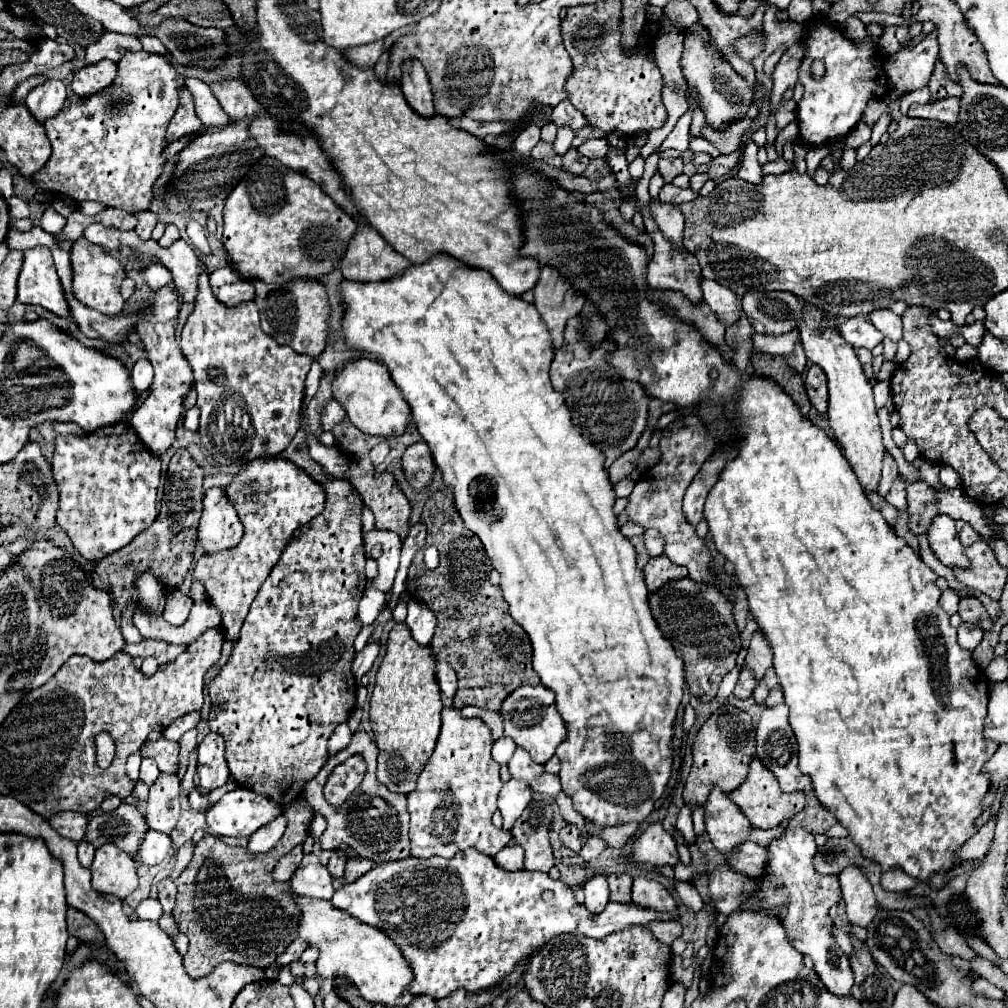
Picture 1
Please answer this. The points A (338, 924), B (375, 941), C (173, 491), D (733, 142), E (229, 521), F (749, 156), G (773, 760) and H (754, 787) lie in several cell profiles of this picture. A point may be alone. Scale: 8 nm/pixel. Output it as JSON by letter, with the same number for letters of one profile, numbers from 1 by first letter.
{"A":1,"B":1,"C":2,"D":3,"E":4,"F":5,"G":6,"H":7}

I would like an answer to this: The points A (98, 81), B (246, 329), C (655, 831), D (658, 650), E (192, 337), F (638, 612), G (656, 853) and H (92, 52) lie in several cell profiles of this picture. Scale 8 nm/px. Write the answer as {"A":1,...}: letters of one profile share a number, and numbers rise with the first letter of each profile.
{"A":1,"B":2,"C":3,"D":4,"E":2,"F":4,"G":3,"H":5}

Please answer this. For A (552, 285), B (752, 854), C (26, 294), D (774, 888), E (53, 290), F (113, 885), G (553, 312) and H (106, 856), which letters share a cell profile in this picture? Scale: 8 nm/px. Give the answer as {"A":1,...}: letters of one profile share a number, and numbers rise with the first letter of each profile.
{"A":1,"B":2,"C":3,"D":4,"E":3,"F":5,"G":1,"H":5}

